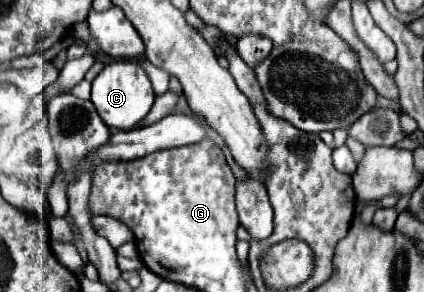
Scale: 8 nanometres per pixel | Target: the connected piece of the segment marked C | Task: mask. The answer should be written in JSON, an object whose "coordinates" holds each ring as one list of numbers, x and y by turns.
{"coordinates":[[115,61,103,67,103,71,95,77,91,89,91,101,99,113,99,117,115,129,133,129,145,115,151,111,155,101,153,85,139,61]]}

